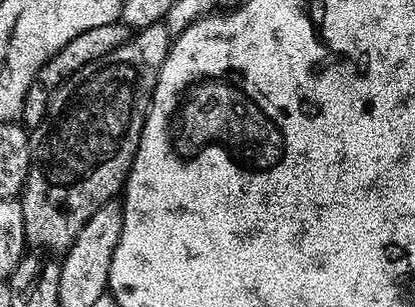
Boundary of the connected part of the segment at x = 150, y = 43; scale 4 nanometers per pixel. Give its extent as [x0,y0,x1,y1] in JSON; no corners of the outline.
[19,23,171,251]

